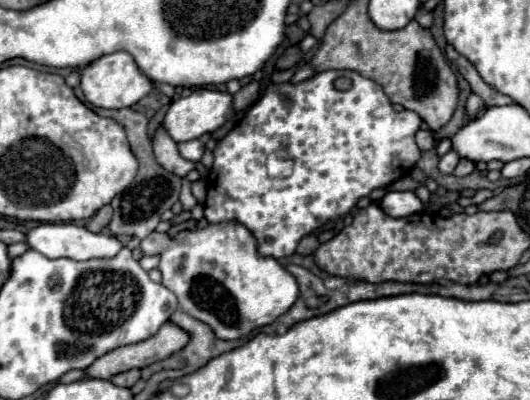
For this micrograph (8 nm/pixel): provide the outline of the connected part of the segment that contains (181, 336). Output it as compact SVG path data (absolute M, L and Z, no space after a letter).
M167 321L153 337L133 343L133 345L125 345L125 347L117 347L113 351L109 351L107 355L99 357L89 369L87 369L87 377L95 377L95 379L109 379L117 373L129 371L129 369L143 369L155 361L163 361L167 357L171 357L173 353L181 351L189 341L189 333L181 327L177 327L175 323Z

